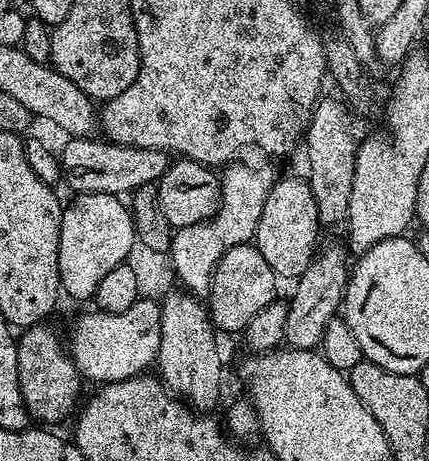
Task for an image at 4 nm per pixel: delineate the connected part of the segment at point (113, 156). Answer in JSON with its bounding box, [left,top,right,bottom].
[59,137,170,196]

